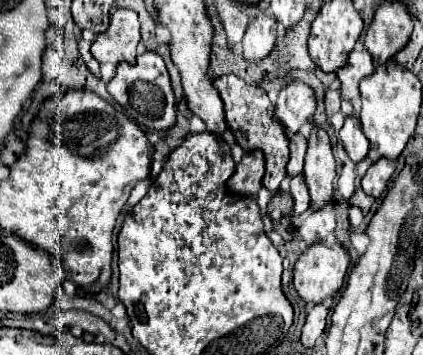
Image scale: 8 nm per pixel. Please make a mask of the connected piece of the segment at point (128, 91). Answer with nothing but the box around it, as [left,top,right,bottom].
[106,52,176,130]

